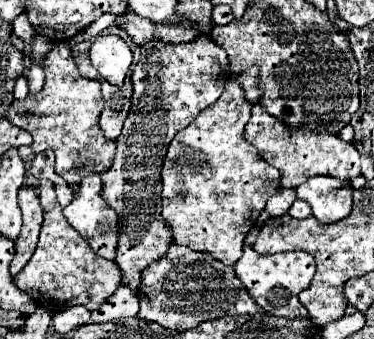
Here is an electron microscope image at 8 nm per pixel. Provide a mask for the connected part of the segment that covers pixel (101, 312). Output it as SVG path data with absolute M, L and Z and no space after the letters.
M120 286L110 298L106 298L90 316L90 322L110 322L116 318L136 316L140 310L140 300L134 290L126 290L126 286Z

